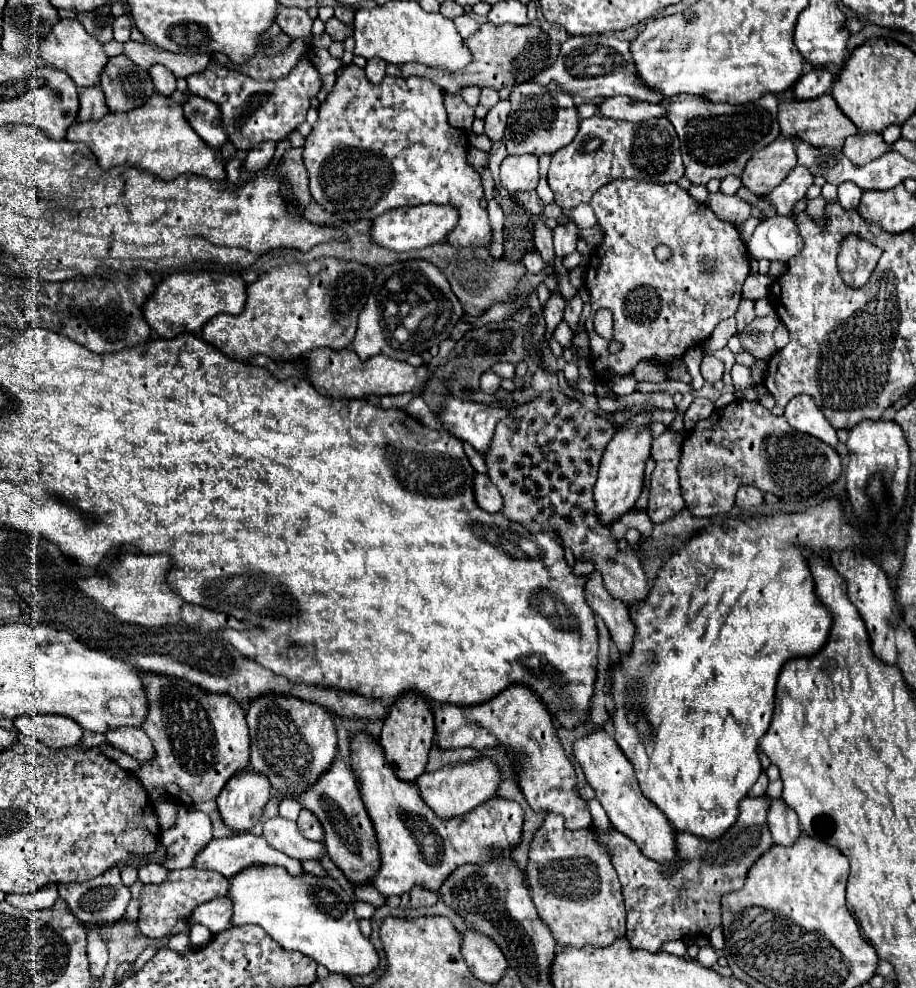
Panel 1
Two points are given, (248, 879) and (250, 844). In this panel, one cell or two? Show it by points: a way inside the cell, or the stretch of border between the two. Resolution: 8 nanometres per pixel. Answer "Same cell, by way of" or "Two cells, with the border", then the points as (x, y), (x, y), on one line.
Two cells, with the border (229, 880), (252, 865), (277, 865), (281, 868), (286, 868), (291, 876), (301, 876), (303, 872)

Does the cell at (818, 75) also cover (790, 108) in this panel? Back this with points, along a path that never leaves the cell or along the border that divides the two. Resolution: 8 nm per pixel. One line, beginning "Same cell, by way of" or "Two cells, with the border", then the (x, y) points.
Two cells, with the border (795, 96), (798, 99), (816, 99), (816, 97), (820, 97), (820, 95), (825, 95), (826, 93), (831, 92)

